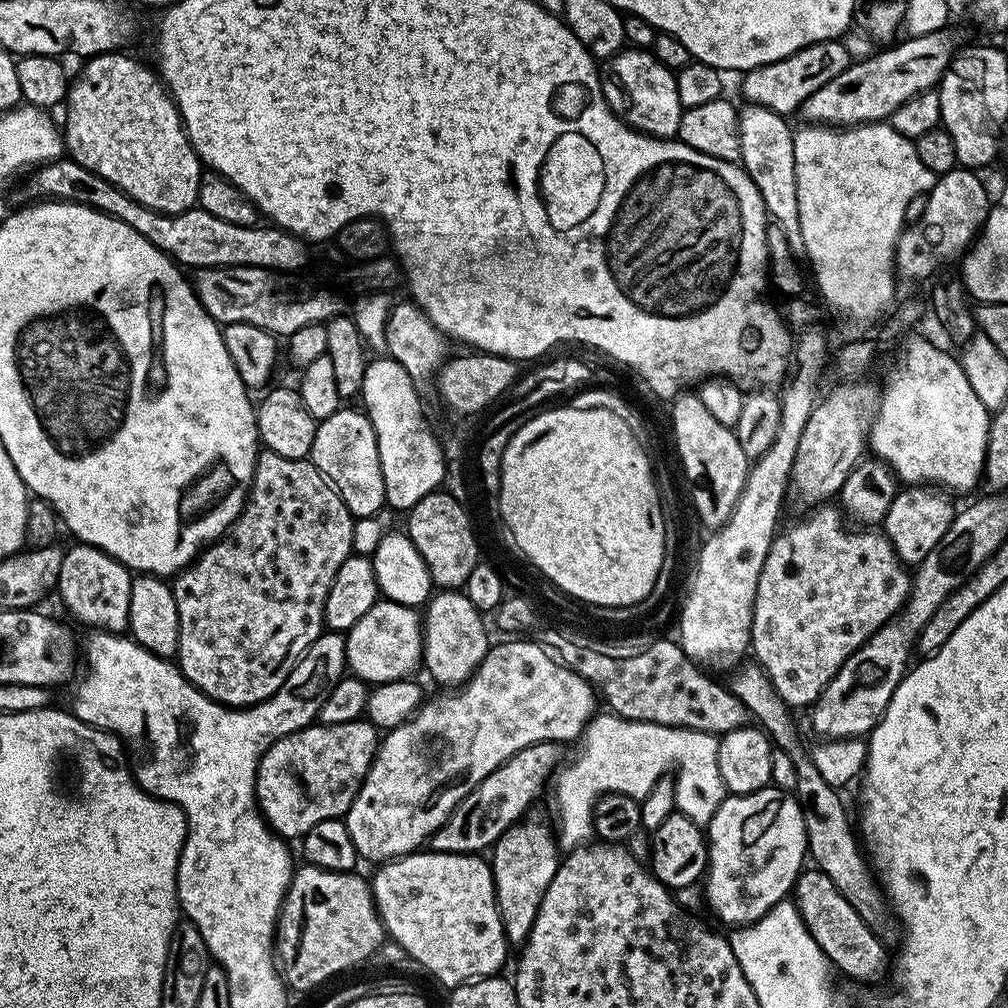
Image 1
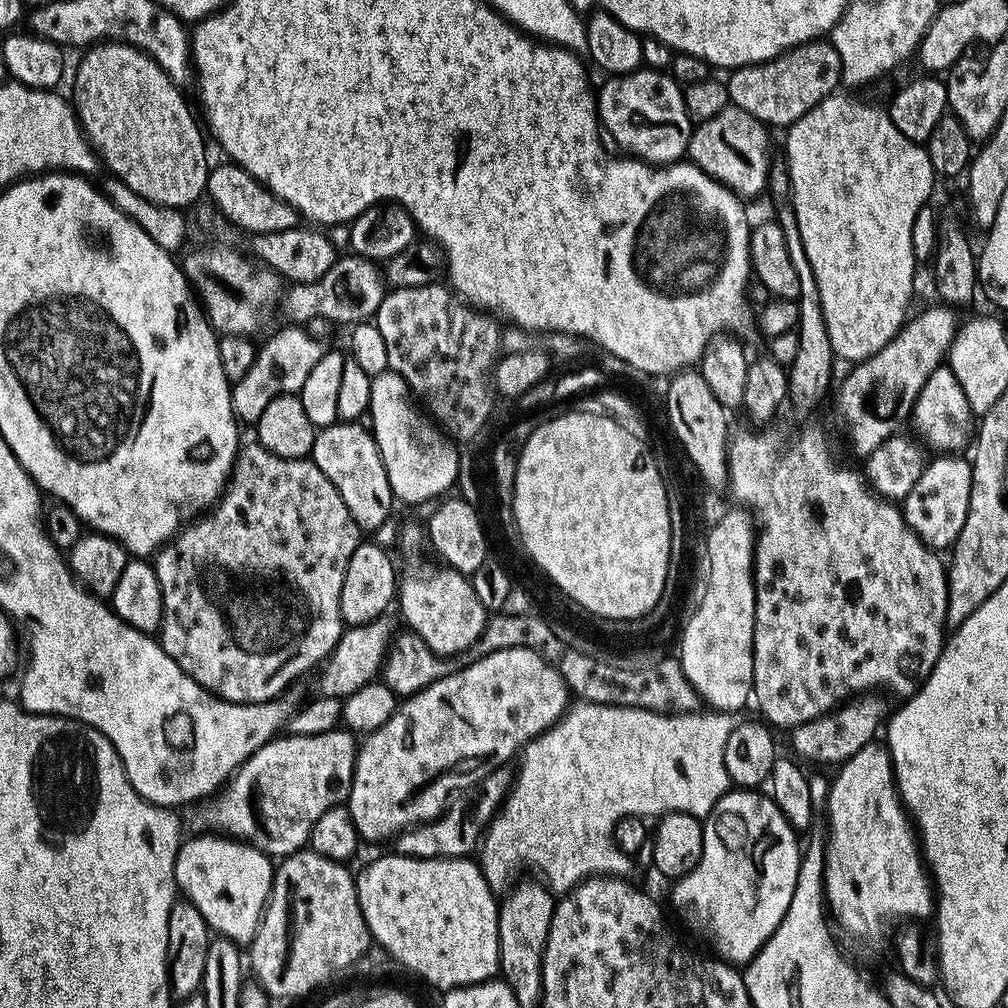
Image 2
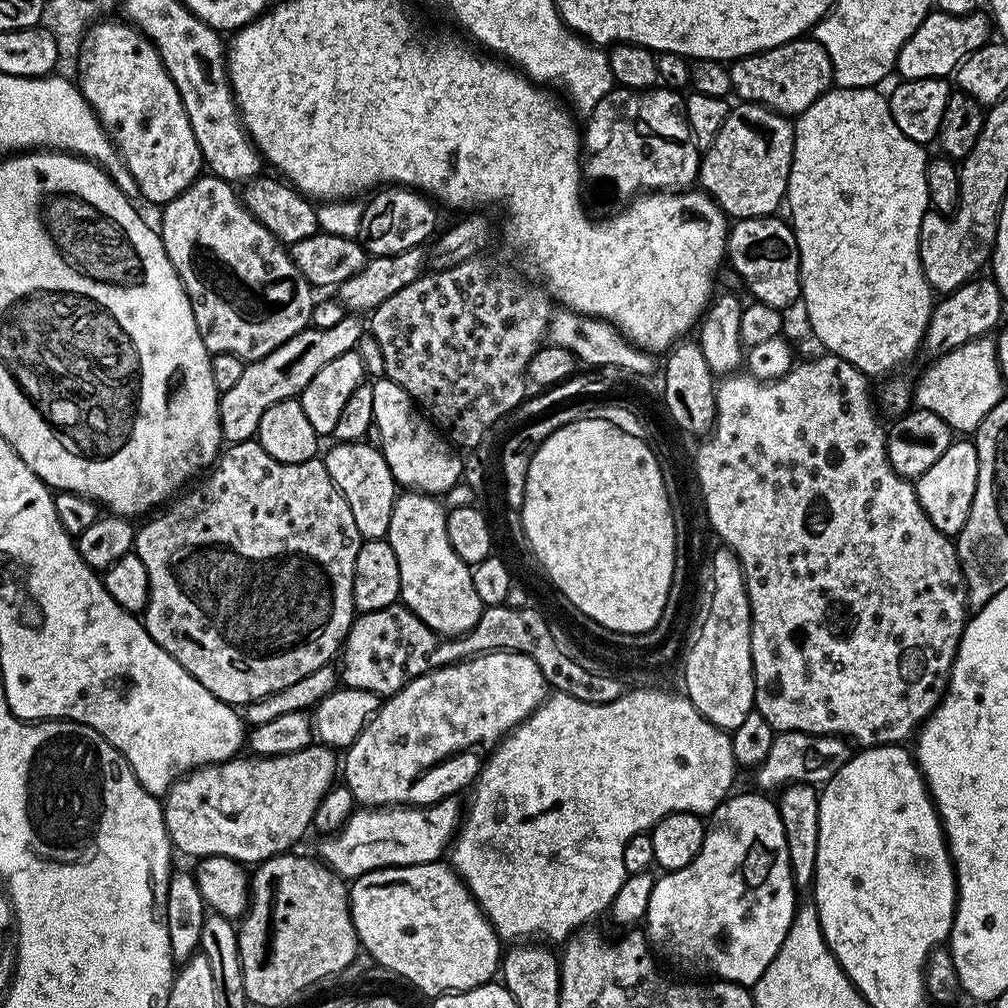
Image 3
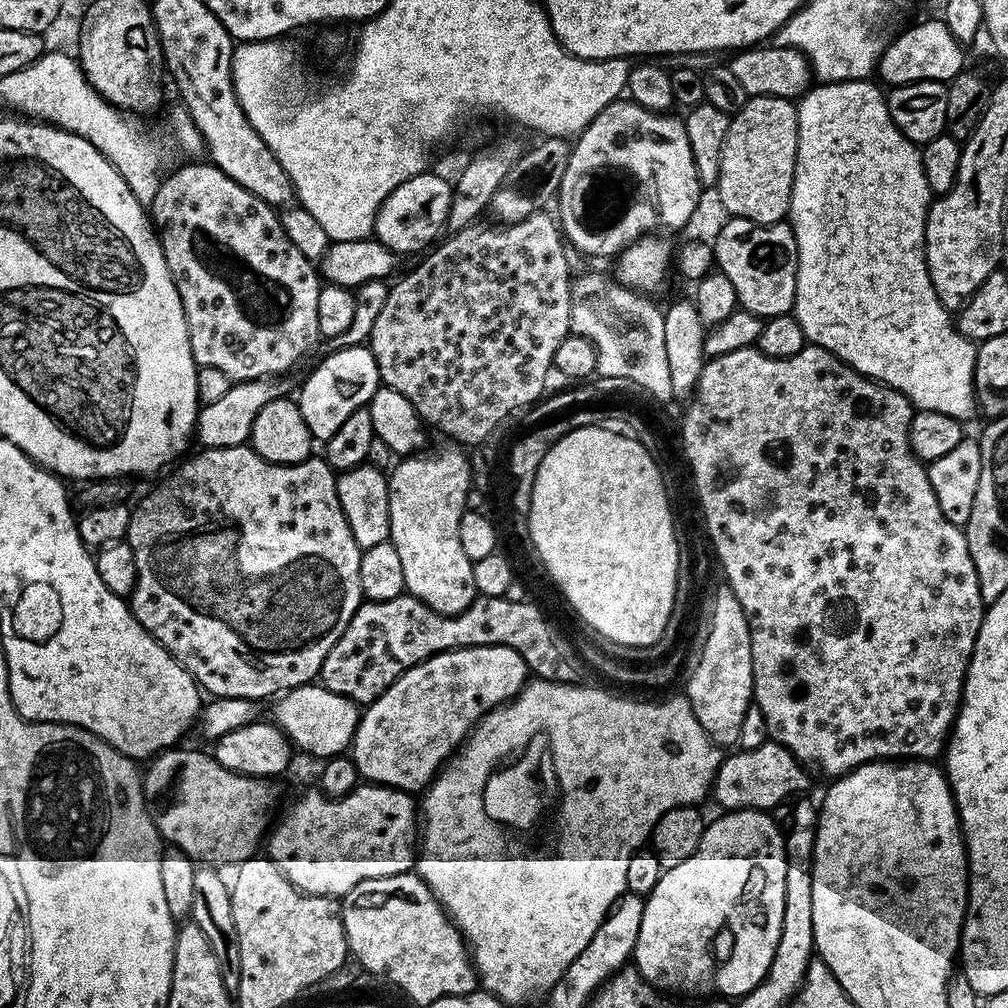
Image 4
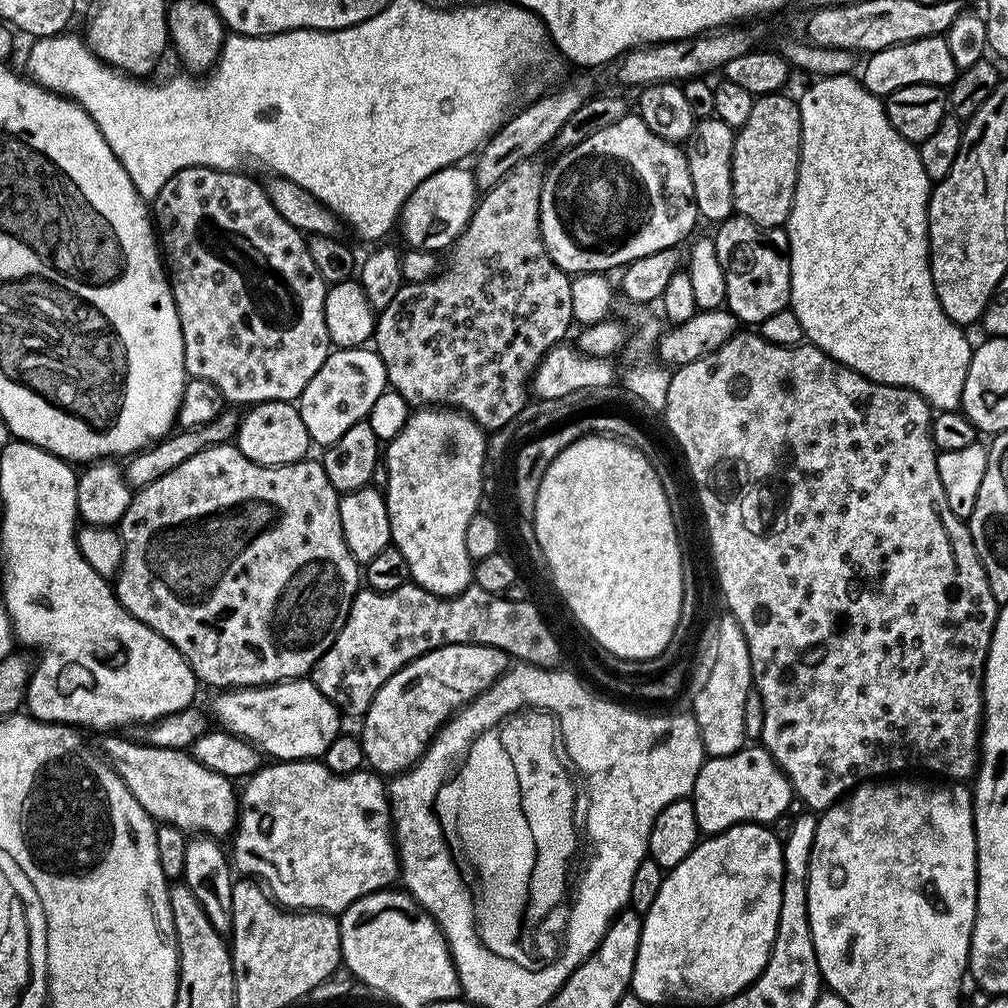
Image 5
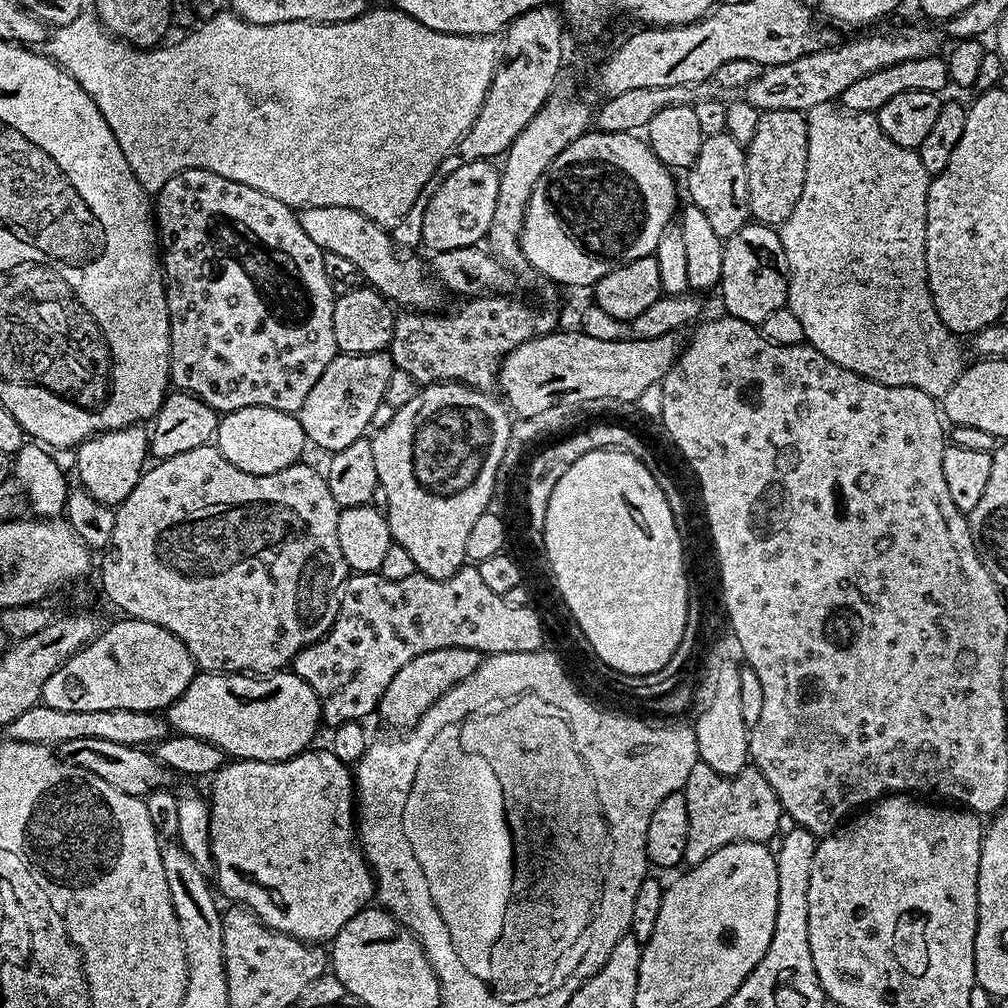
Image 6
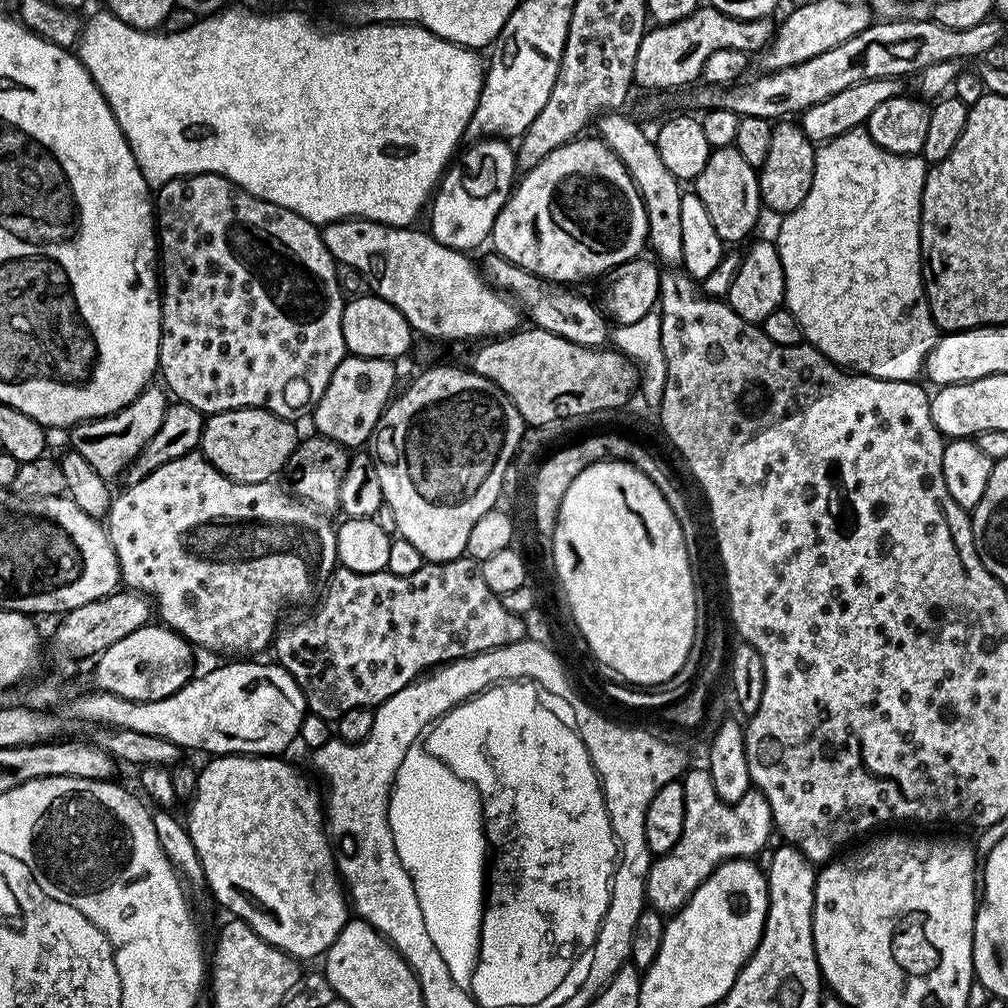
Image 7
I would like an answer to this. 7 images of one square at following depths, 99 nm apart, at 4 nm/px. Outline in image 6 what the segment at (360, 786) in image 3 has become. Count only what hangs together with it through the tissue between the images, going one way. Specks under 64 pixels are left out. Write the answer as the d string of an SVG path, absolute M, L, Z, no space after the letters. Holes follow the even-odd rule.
M443 648L430 650L402 666L394 674L394 682L386 686L380 699L378 716L381 716L392 730L407 730L415 726L426 714L426 710L442 694L446 694L458 682L462 682L474 670L478 670L482 656L472 648Z

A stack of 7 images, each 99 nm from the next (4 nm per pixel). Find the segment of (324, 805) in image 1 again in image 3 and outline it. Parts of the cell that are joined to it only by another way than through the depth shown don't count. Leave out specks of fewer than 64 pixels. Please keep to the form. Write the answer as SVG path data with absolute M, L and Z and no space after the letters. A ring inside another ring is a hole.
M319 742L294 754L240 759L233 758L220 764L194 768L188 775L175 780L164 793L164 825L177 853L185 852L188 856L196 856L195 858L225 856L240 861L244 866L256 866L272 856L287 853L291 849L288 847L298 843L303 838L304 831L313 827L312 819L318 810L318 802L322 802L324 795L338 780L337 753Z

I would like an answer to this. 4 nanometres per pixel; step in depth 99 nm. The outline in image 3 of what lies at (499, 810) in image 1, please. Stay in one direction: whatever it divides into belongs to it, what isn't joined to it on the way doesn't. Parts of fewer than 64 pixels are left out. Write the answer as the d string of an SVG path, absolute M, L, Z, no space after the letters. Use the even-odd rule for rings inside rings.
M459 799L440 800L437 804L423 806L364 806L353 811L352 816L340 827L340 831L329 835L320 844L319 859L342 878L355 878L379 868L418 866L434 864L449 851L462 823L462 804Z

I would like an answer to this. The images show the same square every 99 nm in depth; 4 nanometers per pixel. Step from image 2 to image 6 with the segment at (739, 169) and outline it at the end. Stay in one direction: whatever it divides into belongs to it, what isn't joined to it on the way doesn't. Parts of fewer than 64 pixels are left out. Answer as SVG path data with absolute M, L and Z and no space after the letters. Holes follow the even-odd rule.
M770 110L758 118L758 130L746 146L746 186L750 188L750 216L753 221L779 226L794 214L806 182L808 117L794 110Z

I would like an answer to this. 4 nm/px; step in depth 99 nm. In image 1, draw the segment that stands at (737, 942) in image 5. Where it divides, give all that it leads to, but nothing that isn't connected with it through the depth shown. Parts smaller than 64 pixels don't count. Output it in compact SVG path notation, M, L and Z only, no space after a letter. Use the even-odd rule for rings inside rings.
M769 786L745 796L725 795L714 818L706 826L708 841L708 904L724 924L753 924L793 891L797 876L806 864L808 839L800 801L791 791Z

